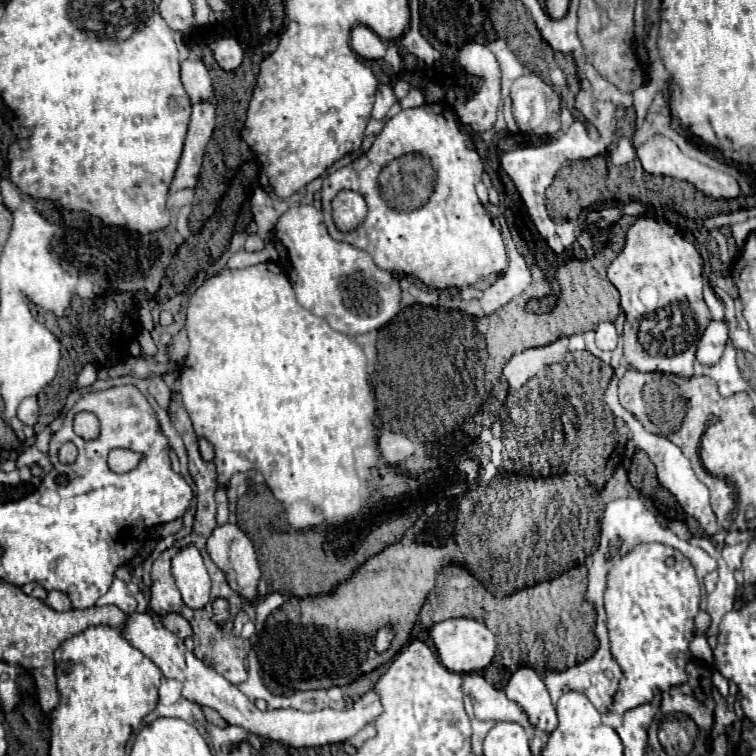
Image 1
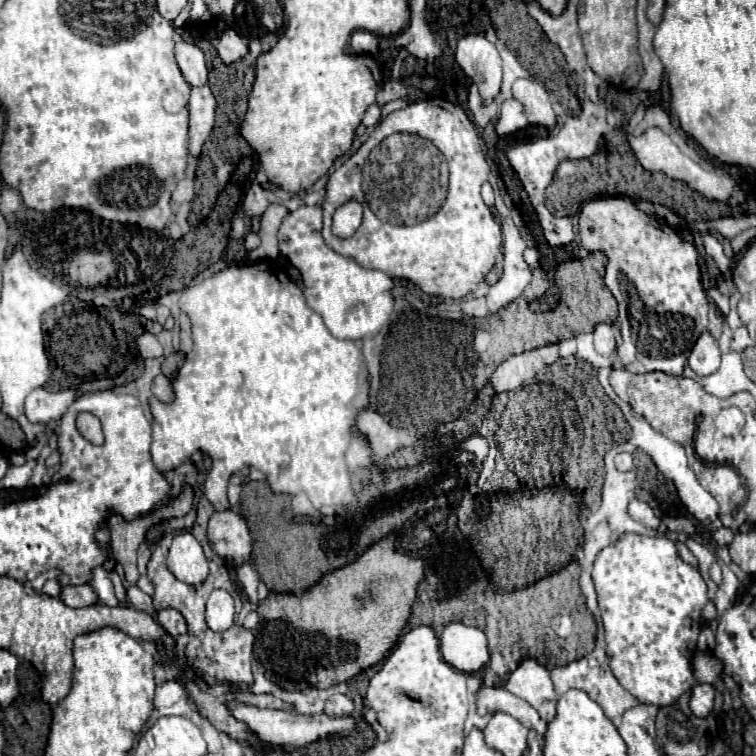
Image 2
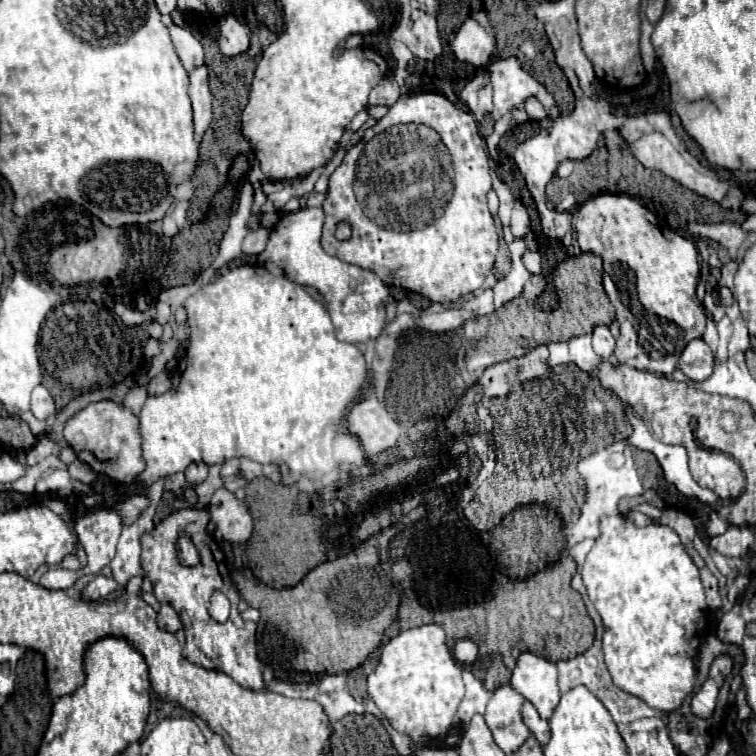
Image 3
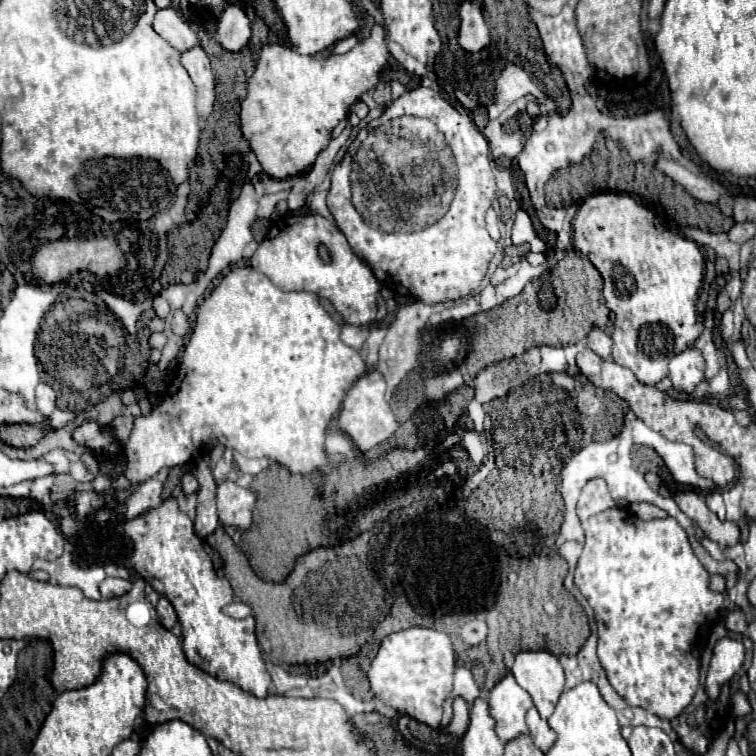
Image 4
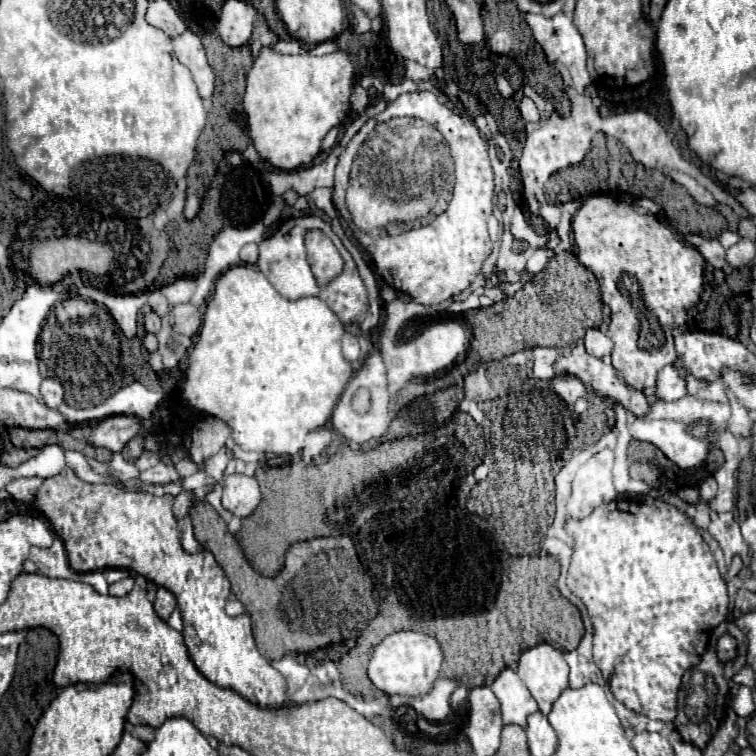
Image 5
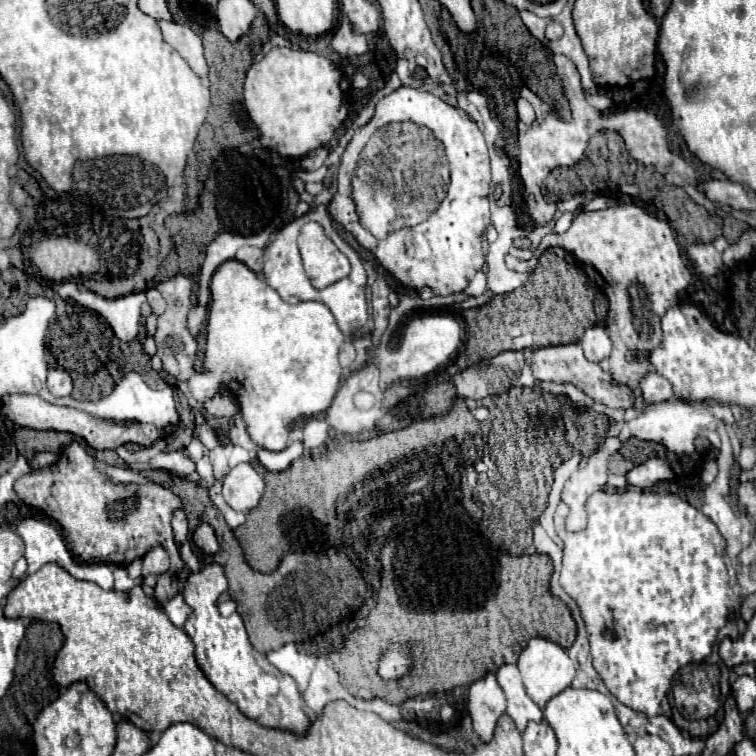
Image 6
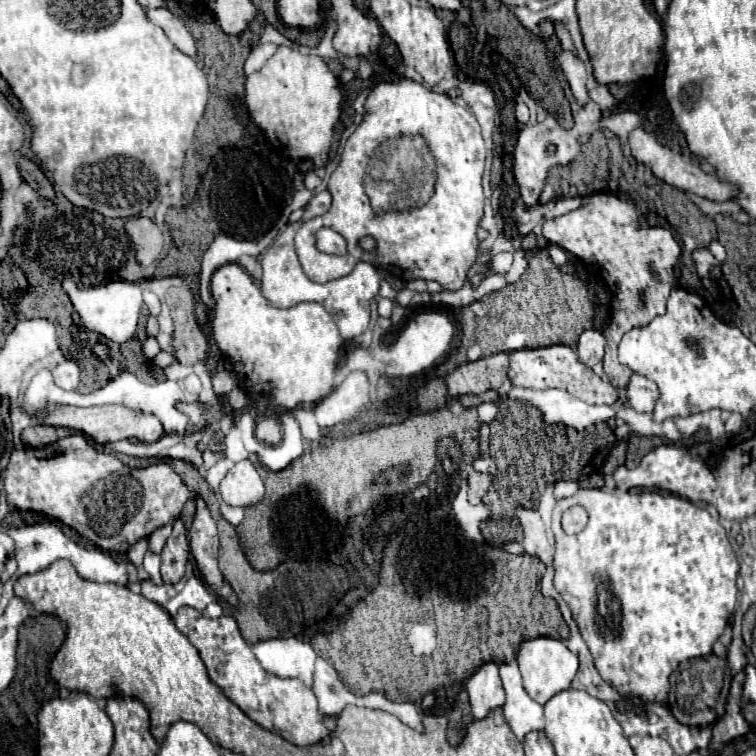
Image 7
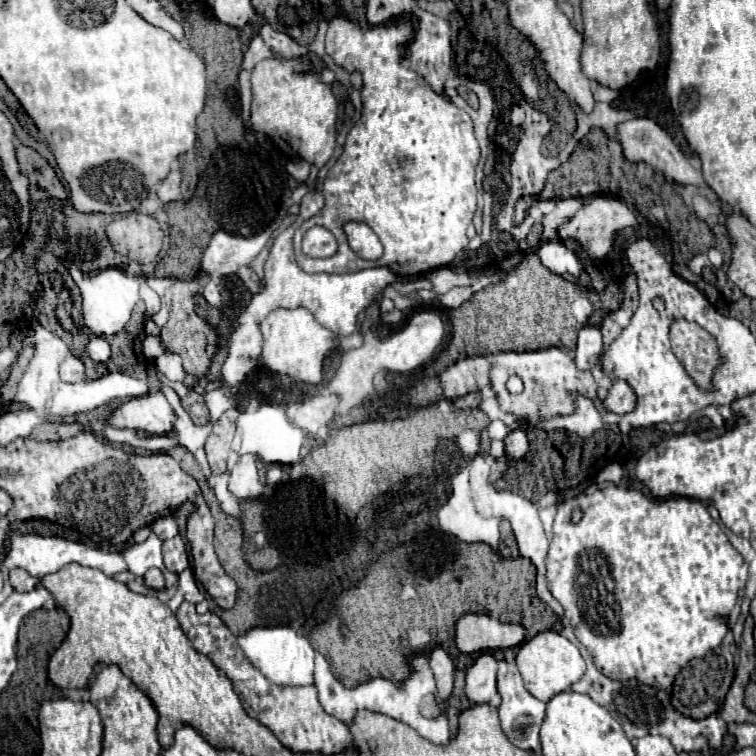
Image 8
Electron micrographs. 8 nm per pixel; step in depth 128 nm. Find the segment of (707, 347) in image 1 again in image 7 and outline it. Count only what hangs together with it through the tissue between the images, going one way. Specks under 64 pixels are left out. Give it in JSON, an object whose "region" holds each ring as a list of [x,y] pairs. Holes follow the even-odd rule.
{"region":[[[634,374],[626,388],[626,396],[628,396],[628,406],[632,406],[636,412],[652,412],[660,398],[660,390],[656,382],[652,382],[650,378]]]}

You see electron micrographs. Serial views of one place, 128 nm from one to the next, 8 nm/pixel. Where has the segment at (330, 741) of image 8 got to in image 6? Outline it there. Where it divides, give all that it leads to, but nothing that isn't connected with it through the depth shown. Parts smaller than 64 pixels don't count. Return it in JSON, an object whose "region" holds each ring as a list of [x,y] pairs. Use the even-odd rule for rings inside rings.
{"region":[[[210,562],[204,564],[200,572],[192,572],[184,580],[182,596],[186,604],[192,608],[192,614],[188,616],[184,624],[184,630],[190,640],[196,646],[196,662],[206,674],[206,678],[238,708],[252,720],[256,720],[262,726],[268,728],[282,728],[292,730],[296,734],[302,734],[308,728],[308,716],[304,714],[302,696],[296,688],[296,682],[280,674],[278,668],[274,668],[266,656],[252,648],[244,622],[238,613],[225,618],[220,616],[218,610],[218,598],[228,590],[228,580],[224,574],[224,568],[220,564]]]}

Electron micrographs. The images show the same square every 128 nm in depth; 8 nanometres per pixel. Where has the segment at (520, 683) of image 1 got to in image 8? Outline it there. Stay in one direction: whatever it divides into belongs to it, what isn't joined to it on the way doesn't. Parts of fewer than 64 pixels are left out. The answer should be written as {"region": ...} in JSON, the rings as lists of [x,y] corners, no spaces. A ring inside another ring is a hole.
{"region":[[[540,632],[532,640],[524,642],[516,654],[516,664],[528,692],[542,702],[548,702],[554,694],[568,690],[574,682],[580,680],[586,670],[580,650],[558,632]]]}

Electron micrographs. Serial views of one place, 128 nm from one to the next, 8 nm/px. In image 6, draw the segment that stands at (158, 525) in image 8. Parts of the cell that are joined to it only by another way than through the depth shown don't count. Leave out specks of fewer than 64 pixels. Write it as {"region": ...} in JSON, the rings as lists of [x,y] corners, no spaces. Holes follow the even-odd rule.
{"region":[[[154,548],[142,560],[141,578],[151,574],[160,575],[166,572],[166,568],[168,568],[168,554],[164,552],[164,548]]]}

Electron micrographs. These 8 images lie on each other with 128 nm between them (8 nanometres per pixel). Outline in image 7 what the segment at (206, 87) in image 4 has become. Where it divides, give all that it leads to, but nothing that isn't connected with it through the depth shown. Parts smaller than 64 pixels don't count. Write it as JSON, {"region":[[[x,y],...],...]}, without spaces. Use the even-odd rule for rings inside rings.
{"region":[[[158,8],[158,10],[148,10],[148,18],[160,26],[164,30],[164,34],[168,36],[168,40],[186,56],[196,60],[196,40],[192,38],[192,34],[186,30],[184,22],[178,20],[174,14],[170,14],[166,8]]]}

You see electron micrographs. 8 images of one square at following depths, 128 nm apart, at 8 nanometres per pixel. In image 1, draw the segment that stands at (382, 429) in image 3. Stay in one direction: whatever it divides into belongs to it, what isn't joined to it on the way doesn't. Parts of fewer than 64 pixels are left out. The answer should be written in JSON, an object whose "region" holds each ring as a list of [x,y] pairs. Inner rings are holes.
{"region":[[[384,430],[380,434],[380,440],[378,440],[378,446],[380,446],[380,454],[382,458],[392,464],[392,466],[398,466],[402,460],[406,460],[408,456],[414,454],[416,446],[412,440],[408,440],[406,436],[400,436],[400,434],[394,434],[390,430]]]}

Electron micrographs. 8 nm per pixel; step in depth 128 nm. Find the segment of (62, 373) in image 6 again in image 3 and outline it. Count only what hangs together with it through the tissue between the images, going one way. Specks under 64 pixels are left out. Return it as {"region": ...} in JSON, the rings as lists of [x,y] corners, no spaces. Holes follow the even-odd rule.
{"region":[[[36,386],[32,392],[32,402],[30,402],[30,410],[38,420],[46,420],[48,416],[56,414],[56,406],[54,406],[54,398],[50,396],[50,392],[44,386]]]}

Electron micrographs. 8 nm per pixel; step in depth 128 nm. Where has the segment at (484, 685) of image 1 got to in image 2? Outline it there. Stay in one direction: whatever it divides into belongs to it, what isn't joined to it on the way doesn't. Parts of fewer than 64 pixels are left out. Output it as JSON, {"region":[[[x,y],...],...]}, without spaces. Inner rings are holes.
{"region":[[[480,686],[478,692],[476,692],[476,708],[478,708],[480,716],[504,712],[504,714],[514,716],[526,728],[534,728],[534,730],[540,728],[538,712],[528,702],[524,702],[522,698],[506,692],[504,688]]]}

